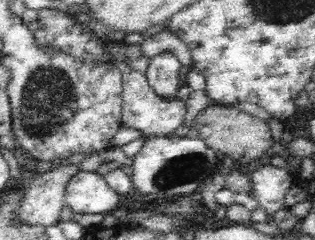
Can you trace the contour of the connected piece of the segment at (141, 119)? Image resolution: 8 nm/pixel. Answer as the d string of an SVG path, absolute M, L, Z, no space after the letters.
M128 61L117 66L122 73L122 125L139 130L144 137L167 135L183 125L185 115L187 115L187 102L185 100L176 98L167 101L160 98L150 86L146 73L134 70Z

